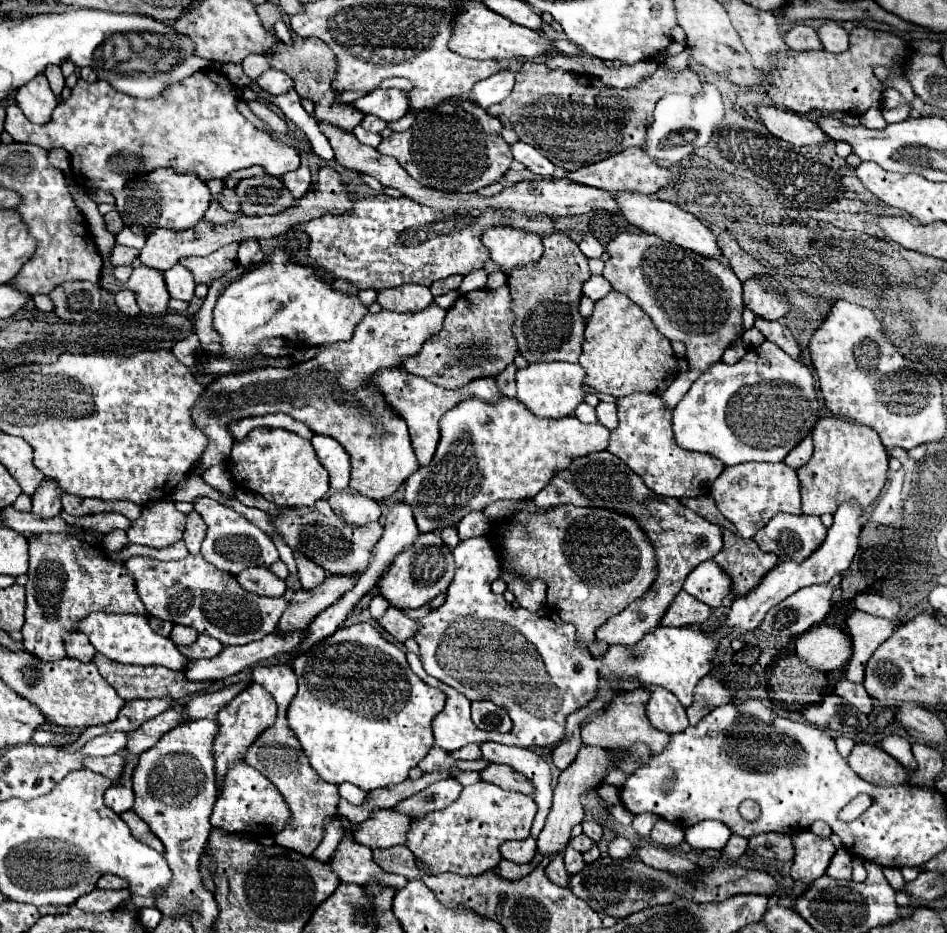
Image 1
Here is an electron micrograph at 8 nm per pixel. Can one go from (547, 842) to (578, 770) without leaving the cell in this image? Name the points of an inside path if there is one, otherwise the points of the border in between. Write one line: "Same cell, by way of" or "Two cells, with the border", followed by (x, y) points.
Same cell, by way of (565, 805)

